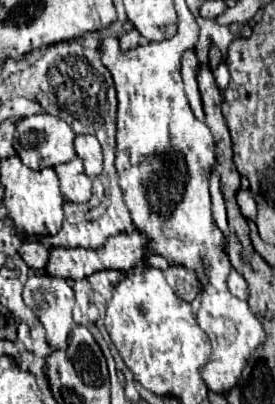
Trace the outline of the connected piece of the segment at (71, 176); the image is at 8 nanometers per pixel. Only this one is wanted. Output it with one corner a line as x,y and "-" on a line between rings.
74,158
66,164
54,166
58,178
60,178
60,192
68,202
84,204
92,196
92,180
84,174
82,160

